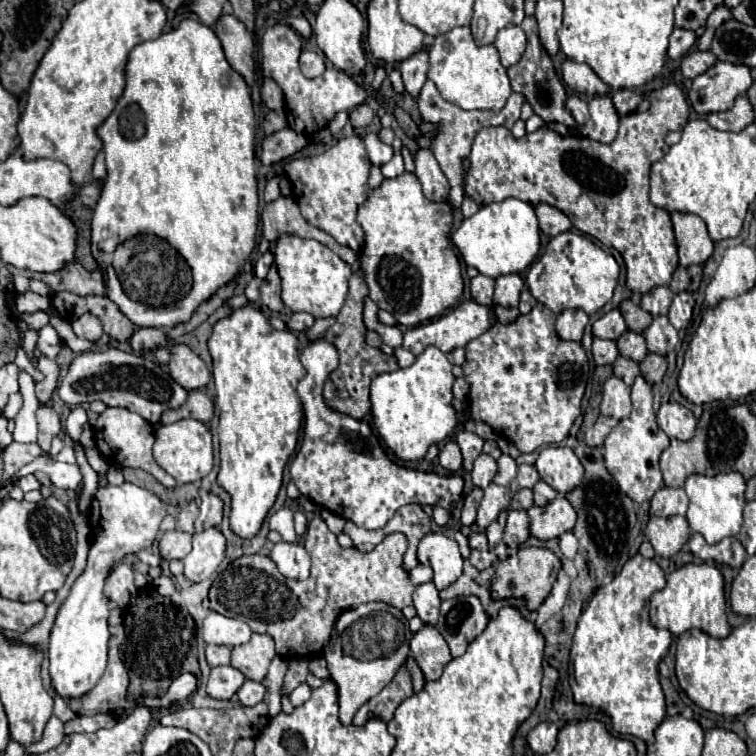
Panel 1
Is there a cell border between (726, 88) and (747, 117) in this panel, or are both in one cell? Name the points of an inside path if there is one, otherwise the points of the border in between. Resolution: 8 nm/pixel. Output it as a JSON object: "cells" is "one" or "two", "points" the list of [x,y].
{"cells":"two","points":[[706,116],[710,115],[711,113],[718,113],[721,111],[727,111],[727,109],[731,109],[737,97],[740,97],[741,95],[746,95]]}

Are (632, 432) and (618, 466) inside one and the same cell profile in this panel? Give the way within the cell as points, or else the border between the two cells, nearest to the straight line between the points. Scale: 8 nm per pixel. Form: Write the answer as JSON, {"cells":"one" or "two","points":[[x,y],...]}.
{"cells":"one","points":[[624,464]]}

